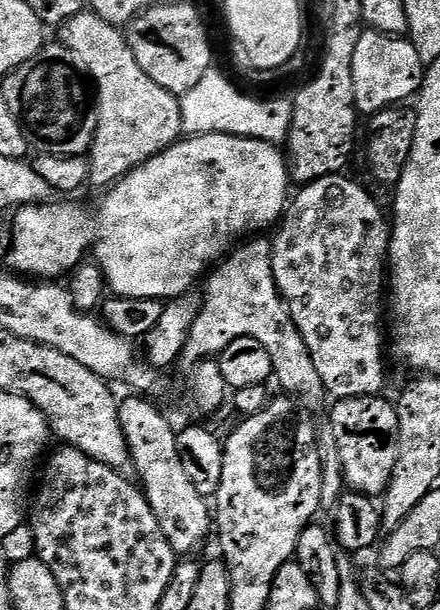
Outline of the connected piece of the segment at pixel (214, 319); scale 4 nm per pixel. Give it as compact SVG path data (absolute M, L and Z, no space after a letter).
M262 238L239 243L205 277L206 296L201 297L202 308L198 311L196 322L192 322L181 363L187 366L199 364L204 359L217 357L224 346L238 336L251 336L264 346L264 350L268 350L283 393L294 398L323 395L322 379L320 374L316 374L312 354L308 346L304 346L304 338L300 330L296 330L296 322L292 322L286 302L278 292L276 278L272 274L271 241L258 239Z

